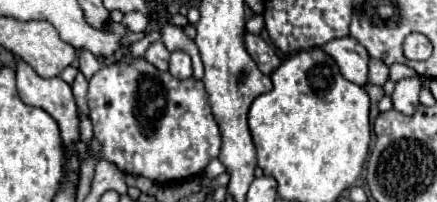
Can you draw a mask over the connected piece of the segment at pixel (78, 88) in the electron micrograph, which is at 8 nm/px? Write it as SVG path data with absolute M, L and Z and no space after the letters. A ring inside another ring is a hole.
M78 72L78 74L76 74L76 78L74 78L74 84L72 84L72 92L74 92L74 98L76 98L78 113L88 116L88 80L86 80L86 78L84 78L80 72Z

